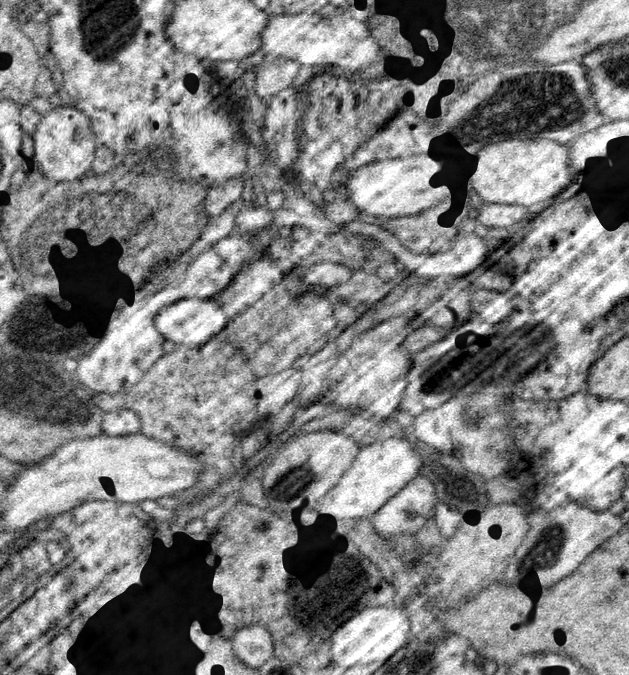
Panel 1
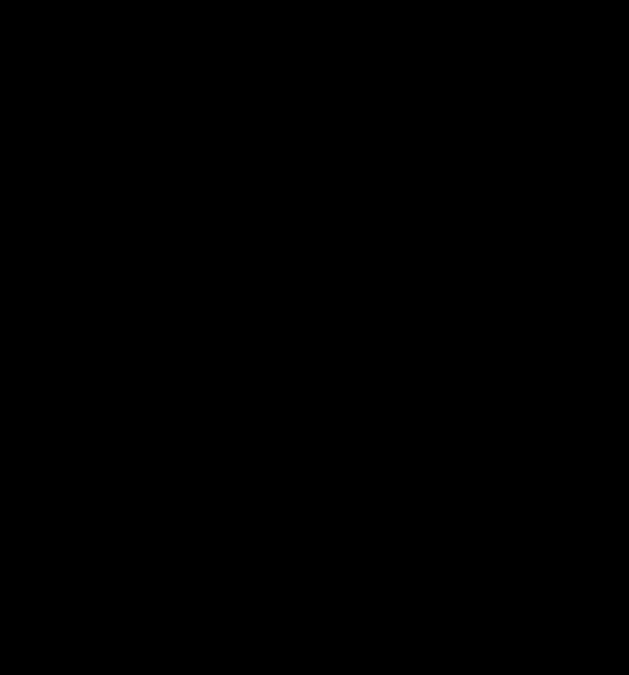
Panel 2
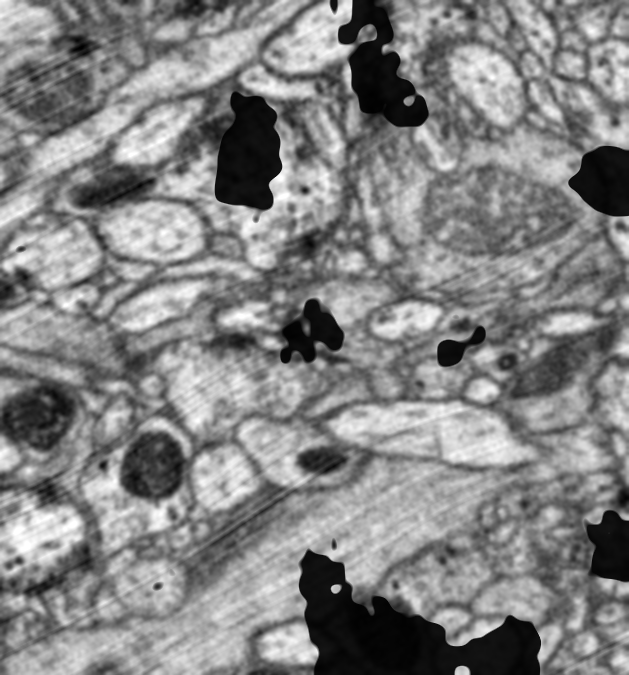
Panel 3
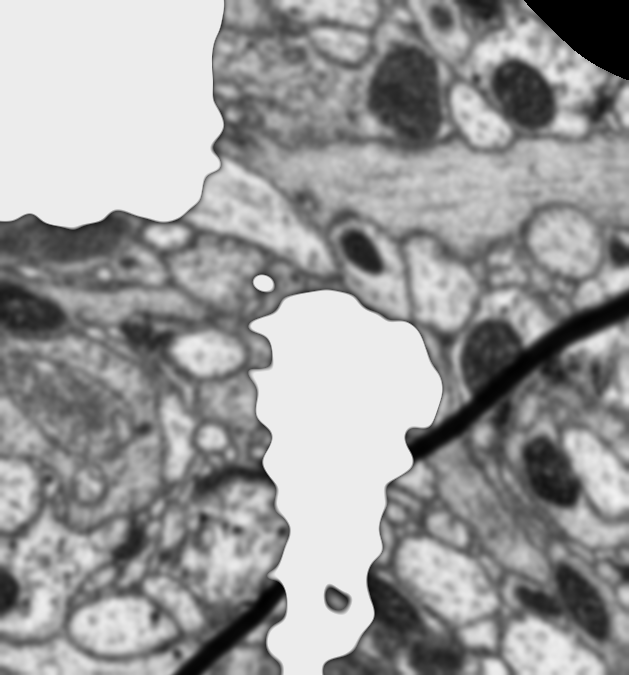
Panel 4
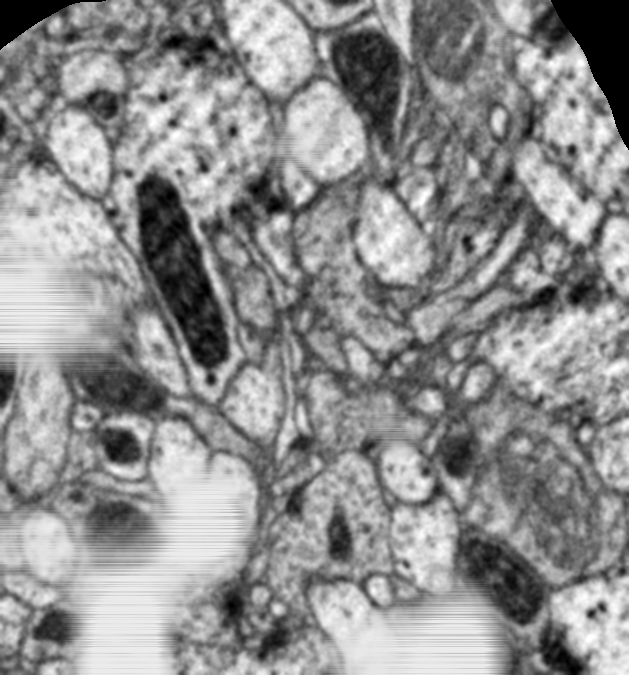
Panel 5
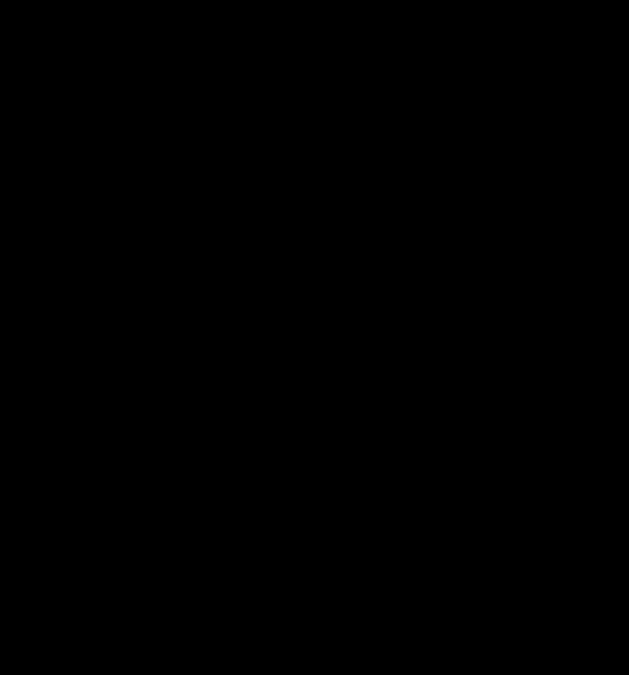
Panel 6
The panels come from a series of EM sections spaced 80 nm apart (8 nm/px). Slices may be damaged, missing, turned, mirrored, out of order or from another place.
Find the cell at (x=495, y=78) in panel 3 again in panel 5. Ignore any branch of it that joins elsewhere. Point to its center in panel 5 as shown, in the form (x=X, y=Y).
(x=622, y=452)

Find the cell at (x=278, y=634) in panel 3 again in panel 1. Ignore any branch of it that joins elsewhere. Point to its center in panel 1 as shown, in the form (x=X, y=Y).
(x=372, y=637)

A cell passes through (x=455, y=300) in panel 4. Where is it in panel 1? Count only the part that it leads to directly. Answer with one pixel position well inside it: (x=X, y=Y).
(x=380, y=470)

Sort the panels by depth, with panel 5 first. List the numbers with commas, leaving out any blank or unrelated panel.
5, 1, 4, 3

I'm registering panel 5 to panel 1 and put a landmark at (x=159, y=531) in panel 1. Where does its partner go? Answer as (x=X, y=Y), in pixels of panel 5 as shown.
(x=276, y=626)

